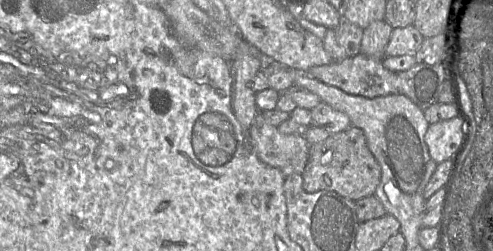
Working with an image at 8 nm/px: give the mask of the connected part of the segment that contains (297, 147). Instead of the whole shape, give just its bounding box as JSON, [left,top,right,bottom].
[248,110,310,177]

